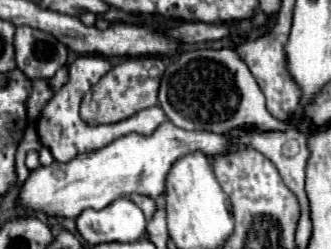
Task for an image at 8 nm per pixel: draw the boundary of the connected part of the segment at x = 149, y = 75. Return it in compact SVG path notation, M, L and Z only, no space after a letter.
M141 56L141 58L129 58L123 60L121 64L113 66L95 86L89 88L81 102L81 118L91 124L113 124L121 122L139 110L145 110L149 106L157 106L157 92L159 92L159 82L163 76L163 62L161 58L153 56Z

